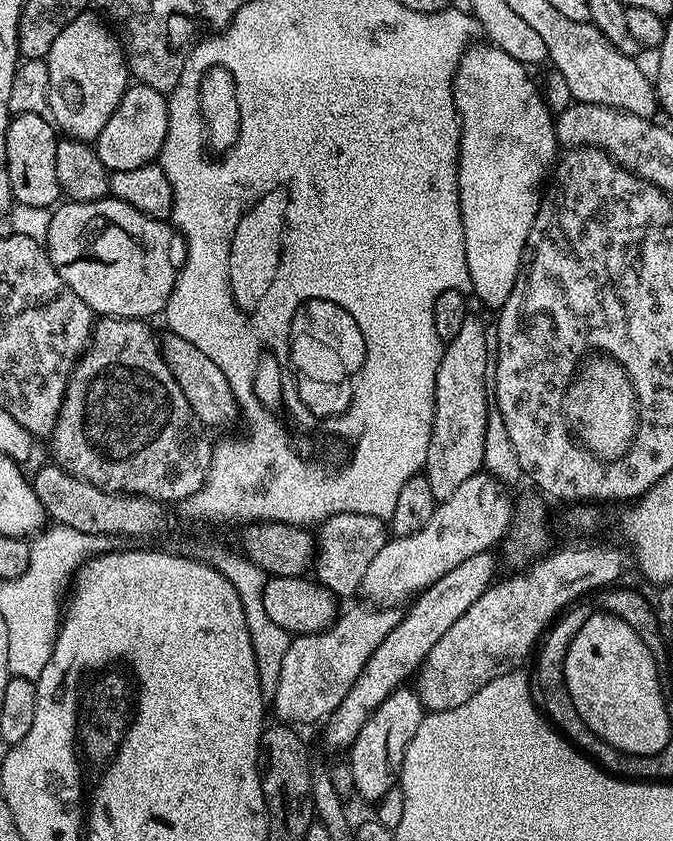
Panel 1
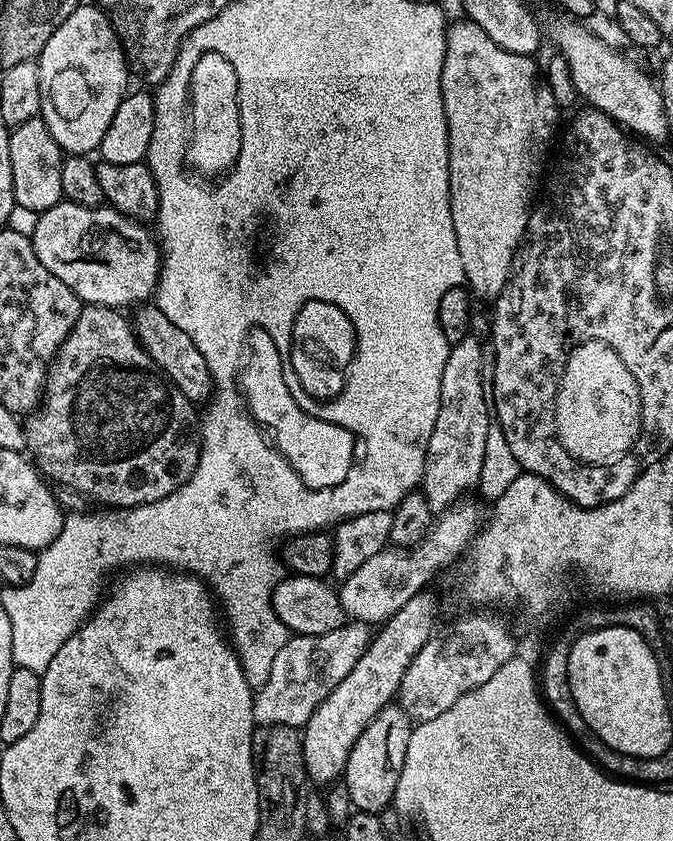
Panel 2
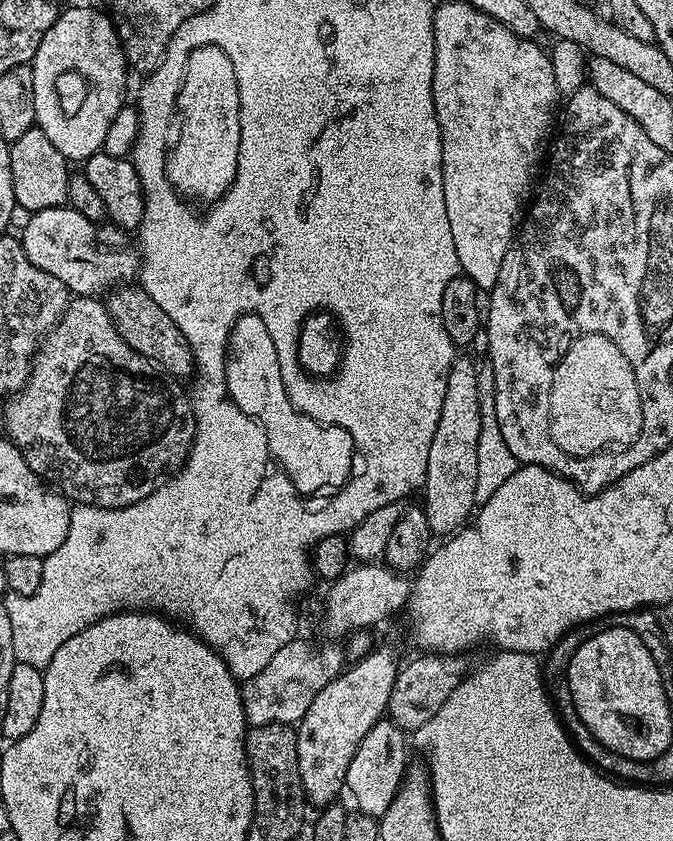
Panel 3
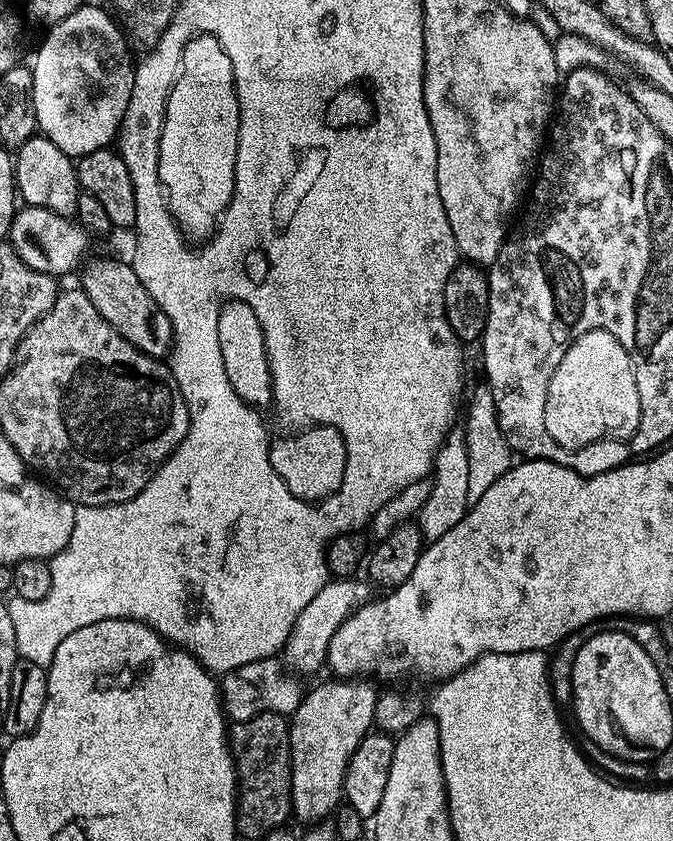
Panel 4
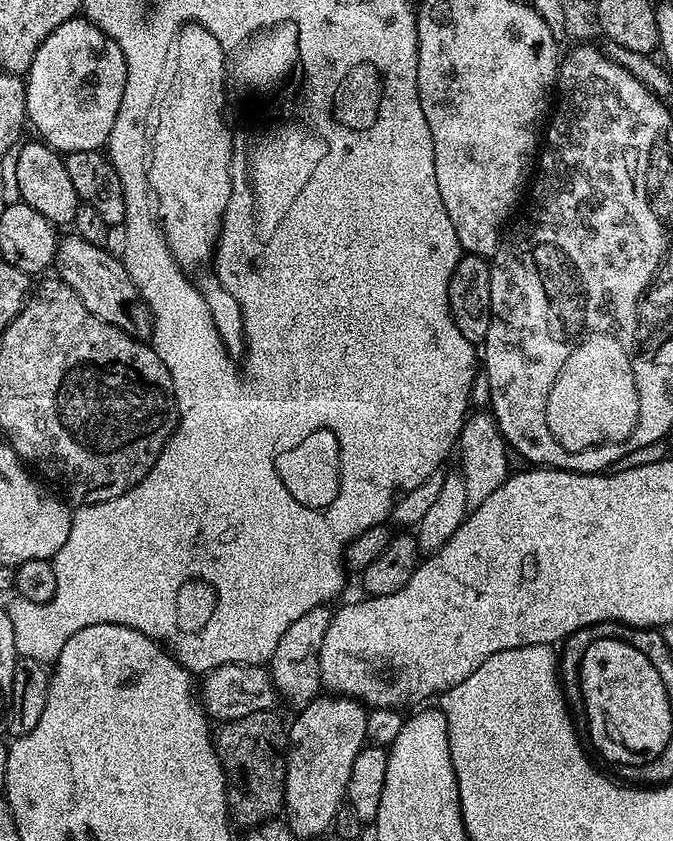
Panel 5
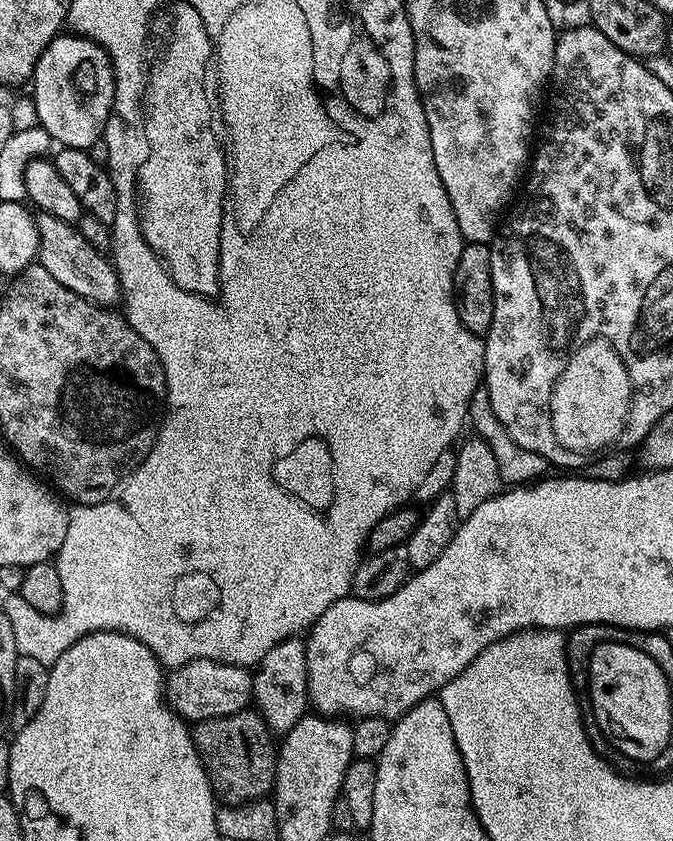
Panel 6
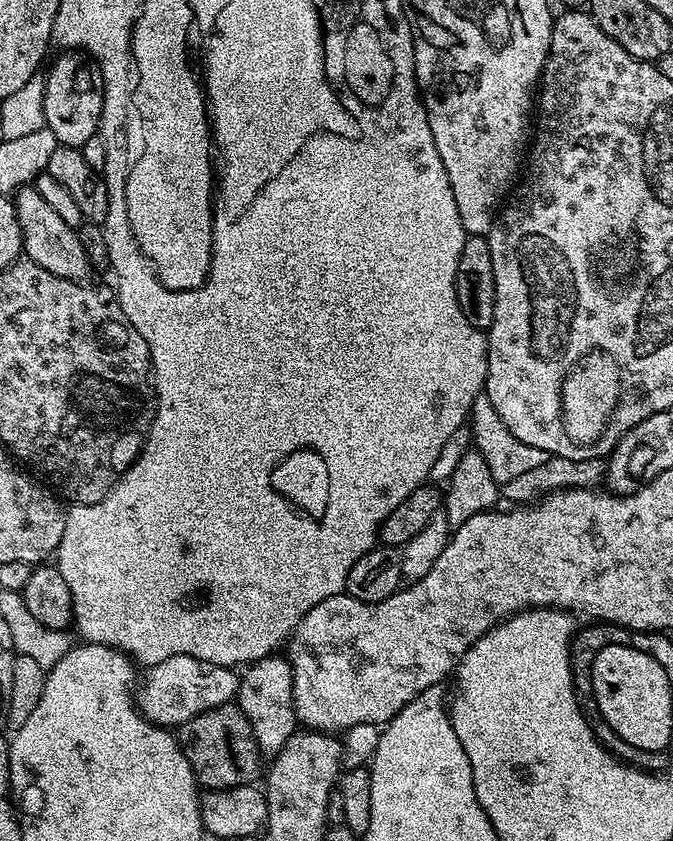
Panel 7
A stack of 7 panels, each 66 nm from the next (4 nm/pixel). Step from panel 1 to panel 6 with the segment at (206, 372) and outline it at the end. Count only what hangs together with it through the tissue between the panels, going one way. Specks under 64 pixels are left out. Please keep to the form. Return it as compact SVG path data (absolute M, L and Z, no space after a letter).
M40 212L36 216L38 238L40 239L39 267L50 270L66 290L86 298L91 304L116 306L121 303L120 277L116 275L116 266L105 253L99 252L86 238L82 238L76 224L62 222L50 214Z

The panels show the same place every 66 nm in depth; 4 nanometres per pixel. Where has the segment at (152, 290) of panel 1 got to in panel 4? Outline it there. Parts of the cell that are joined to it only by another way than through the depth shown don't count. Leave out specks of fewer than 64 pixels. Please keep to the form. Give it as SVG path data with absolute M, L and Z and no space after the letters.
M24 206L12 218L7 243L16 251L18 258L26 262L30 270L61 278L60 276L66 275L67 272L75 273L81 267L82 261L89 255L87 252L90 237L75 219L59 216L45 208Z

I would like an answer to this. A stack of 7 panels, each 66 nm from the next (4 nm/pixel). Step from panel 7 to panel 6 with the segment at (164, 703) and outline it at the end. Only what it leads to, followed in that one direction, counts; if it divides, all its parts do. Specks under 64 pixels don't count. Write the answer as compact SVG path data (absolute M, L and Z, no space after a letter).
M192 660L188 664L183 664L181 668L175 669L167 677L166 703L185 722L199 722L243 712L253 703L252 677L253 673L247 667L238 664L223 664L217 660Z

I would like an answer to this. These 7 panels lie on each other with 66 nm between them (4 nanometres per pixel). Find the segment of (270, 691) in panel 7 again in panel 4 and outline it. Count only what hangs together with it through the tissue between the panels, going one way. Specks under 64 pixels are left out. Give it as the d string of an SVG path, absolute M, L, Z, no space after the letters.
M352 578L329 579L322 590L314 594L306 610L298 614L298 622L294 622L294 630L282 649L283 663L293 673L304 677L310 675L311 672L318 671L320 667L322 669L325 667L330 638L334 638L340 624L346 622L346 618L351 612L356 611L358 605L365 599L363 590L355 582L356 580Z

